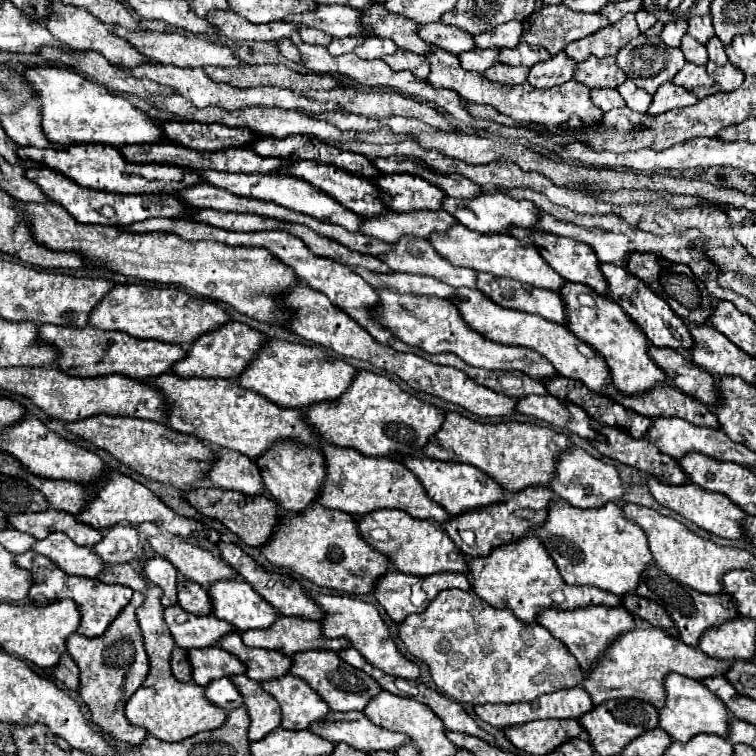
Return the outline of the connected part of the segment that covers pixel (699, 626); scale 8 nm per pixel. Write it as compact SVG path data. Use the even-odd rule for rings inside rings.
M650 564L644 572L642 572L642 578L638 582L638 588L636 588L636 594L642 596L642 598L648 598L648 600L654 600L658 602L662 608L666 608L666 612L670 614L670 618L674 620L678 632L680 632L680 638L682 642L686 642L688 646L698 646L698 640L700 636L712 628L712 626L720 626L728 620L734 620L738 618L738 612L736 612L736 606L732 602L732 598L726 594L726 592L720 592L720 594L702 594L702 592L696 592L688 586L682 586L678 584L676 580L672 580L668 574L664 574L662 570L658 570L654 564Z

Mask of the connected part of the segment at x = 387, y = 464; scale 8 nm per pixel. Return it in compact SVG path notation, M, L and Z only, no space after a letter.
M320 440L320 450L326 460L326 478L318 496L318 502L322 506L342 510L352 516L364 516L378 508L398 508L408 512L414 518L434 520L436 524L450 520L450 514L426 496L418 478L398 460L370 458L370 456L358 454L358 450L354 448L330 446L330 442L324 442L324 440Z

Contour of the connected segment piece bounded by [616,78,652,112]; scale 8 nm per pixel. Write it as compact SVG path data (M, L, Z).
M630 78L626 82L622 82L616 90L626 100L626 106L630 110L636 110L636 112L646 112L650 102L652 102L652 96L648 92L644 92L642 88L638 88Z

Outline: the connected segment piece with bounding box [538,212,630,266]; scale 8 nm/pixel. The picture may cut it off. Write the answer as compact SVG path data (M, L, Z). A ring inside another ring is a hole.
M542 212L542 222L538 226L546 232L554 232L564 238L574 238L578 242L586 242L600 262L610 262L616 266L624 266L626 258L630 256L628 238L624 234L612 234L600 228L582 228L568 222L558 222L550 214Z

